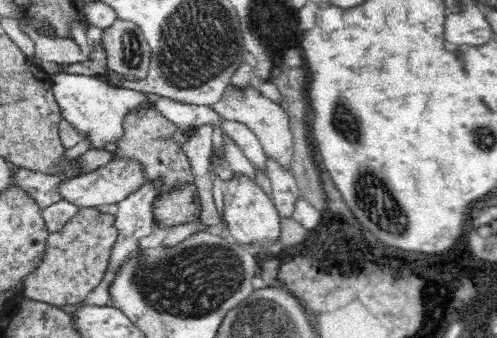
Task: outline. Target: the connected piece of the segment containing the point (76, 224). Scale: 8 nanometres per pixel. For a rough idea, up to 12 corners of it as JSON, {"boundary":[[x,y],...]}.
{"boundary":[[79,207],[22,292],[58,307],[102,281],[112,214]]}

